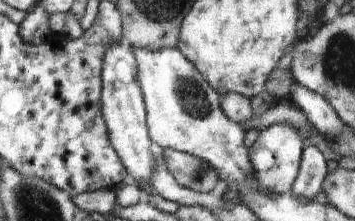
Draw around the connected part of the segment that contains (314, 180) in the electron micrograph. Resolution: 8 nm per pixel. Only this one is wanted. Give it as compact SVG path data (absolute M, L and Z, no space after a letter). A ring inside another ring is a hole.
M305 145L298 175L290 191L297 199L311 202L322 190L322 184L327 175L327 161L321 151L315 145Z

